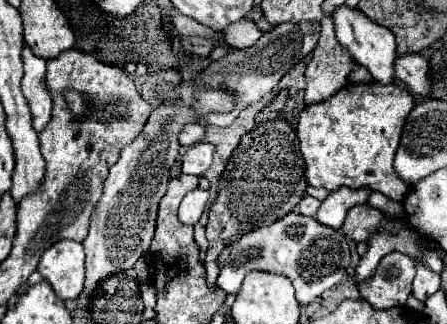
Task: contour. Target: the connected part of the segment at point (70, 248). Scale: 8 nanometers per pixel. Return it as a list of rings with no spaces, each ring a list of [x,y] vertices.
[[[58,240],[40,258],[38,272],[62,298],[78,298],[84,288],[84,248],[74,240]]]

